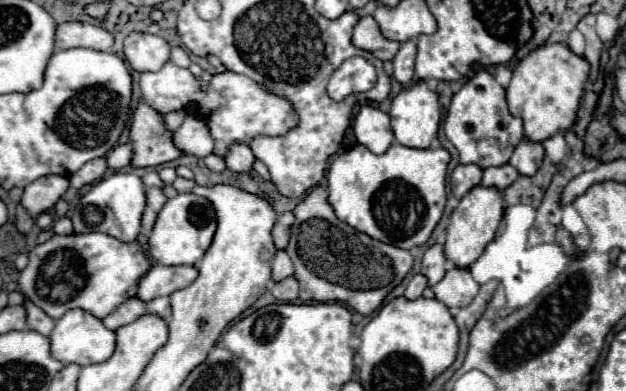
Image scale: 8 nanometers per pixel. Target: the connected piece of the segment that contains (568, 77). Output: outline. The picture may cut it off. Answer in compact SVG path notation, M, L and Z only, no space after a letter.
M544 43L516 65L506 89L506 99L510 111L522 117L528 139L544 141L554 135L554 131L572 127L588 71L588 61L570 51L564 43Z

